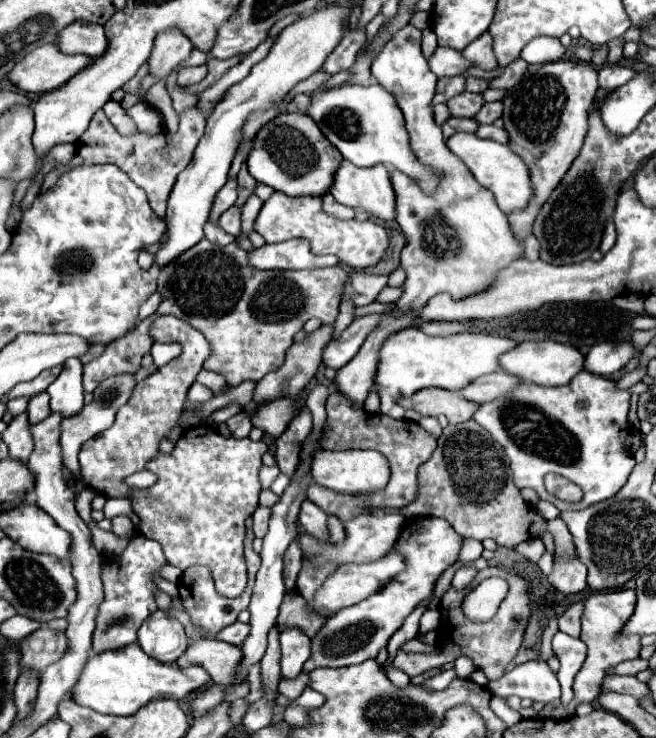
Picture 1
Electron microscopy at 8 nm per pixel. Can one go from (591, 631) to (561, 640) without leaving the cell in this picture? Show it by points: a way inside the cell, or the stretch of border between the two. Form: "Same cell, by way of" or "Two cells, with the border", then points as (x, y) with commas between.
Two cells, with the border (561, 703), (567, 706), (573, 698), (572, 686), (574, 678), (586, 661), (587, 646), (579, 638)

